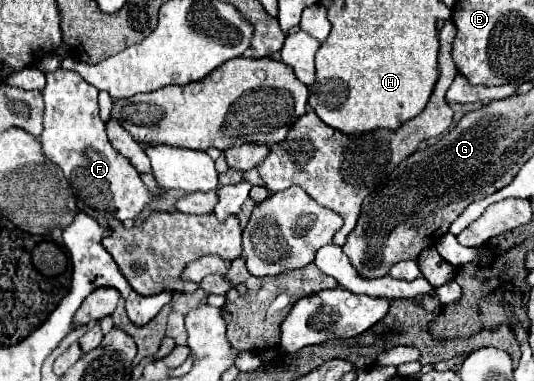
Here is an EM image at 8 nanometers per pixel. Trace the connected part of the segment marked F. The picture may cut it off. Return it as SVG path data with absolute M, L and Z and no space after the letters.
M57 68L55 72L49 72L43 88L45 116L39 142L43 154L63 170L81 212L89 214L99 224L107 224L109 218L117 218L121 222L133 220L153 196L131 162L111 146L105 122L99 116L97 94L99 90L89 86L73 70Z

